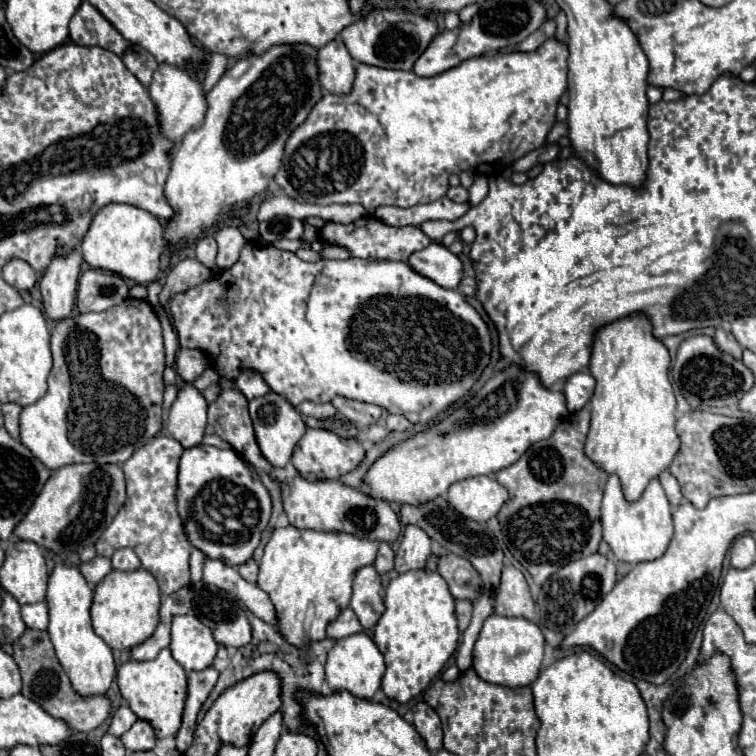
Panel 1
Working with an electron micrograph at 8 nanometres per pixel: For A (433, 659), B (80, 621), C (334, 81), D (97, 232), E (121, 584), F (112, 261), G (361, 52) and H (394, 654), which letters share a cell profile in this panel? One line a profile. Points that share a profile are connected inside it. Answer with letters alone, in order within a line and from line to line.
A H
B
C
D F
E
G

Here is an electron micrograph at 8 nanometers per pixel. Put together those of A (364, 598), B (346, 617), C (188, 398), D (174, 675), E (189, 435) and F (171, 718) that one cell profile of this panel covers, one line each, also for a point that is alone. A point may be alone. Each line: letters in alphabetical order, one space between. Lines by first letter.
A
B
C E
D F

